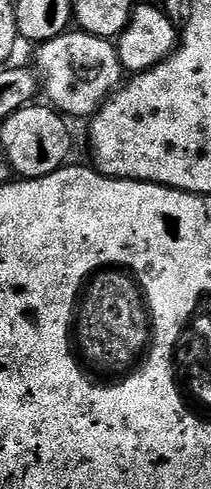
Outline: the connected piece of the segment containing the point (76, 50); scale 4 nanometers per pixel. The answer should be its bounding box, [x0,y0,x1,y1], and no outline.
[35,30,125,118]

